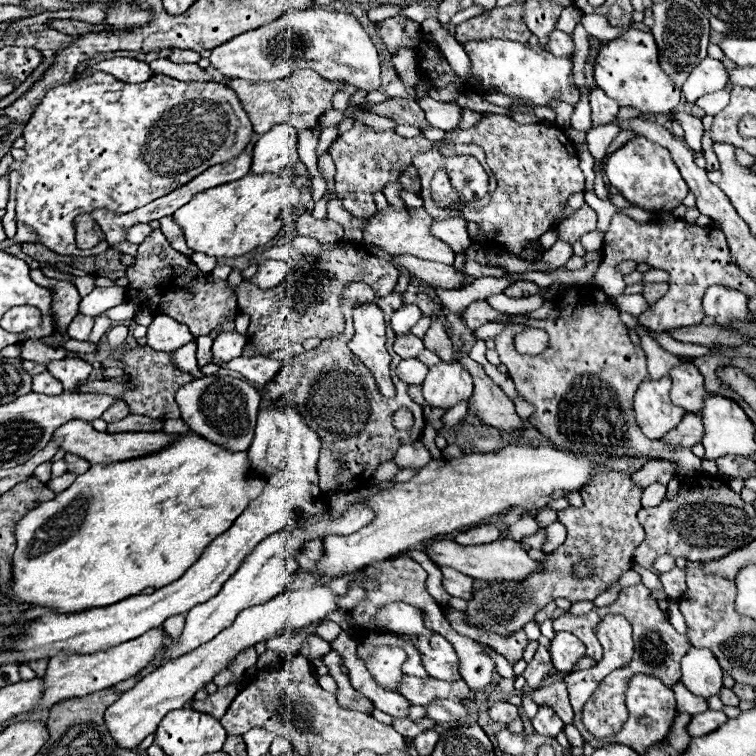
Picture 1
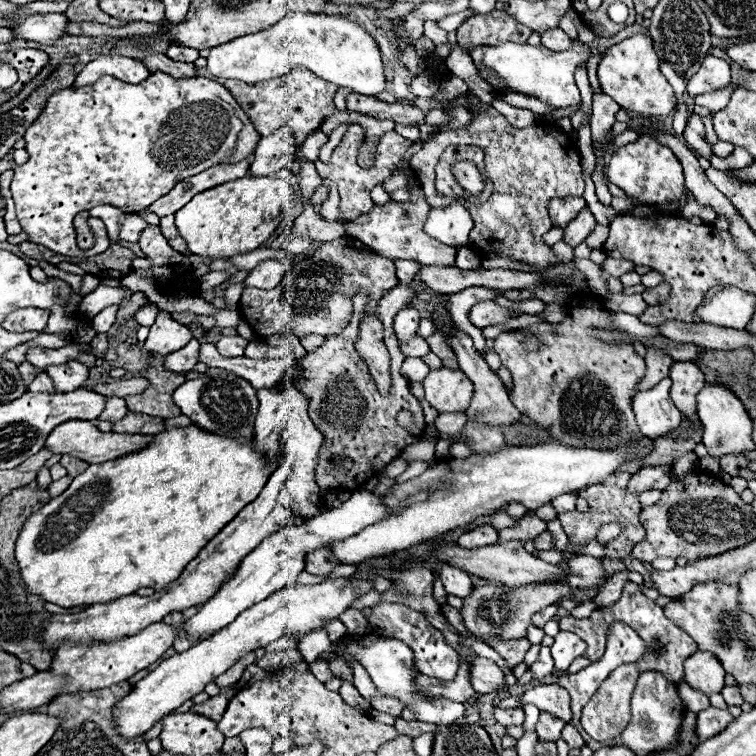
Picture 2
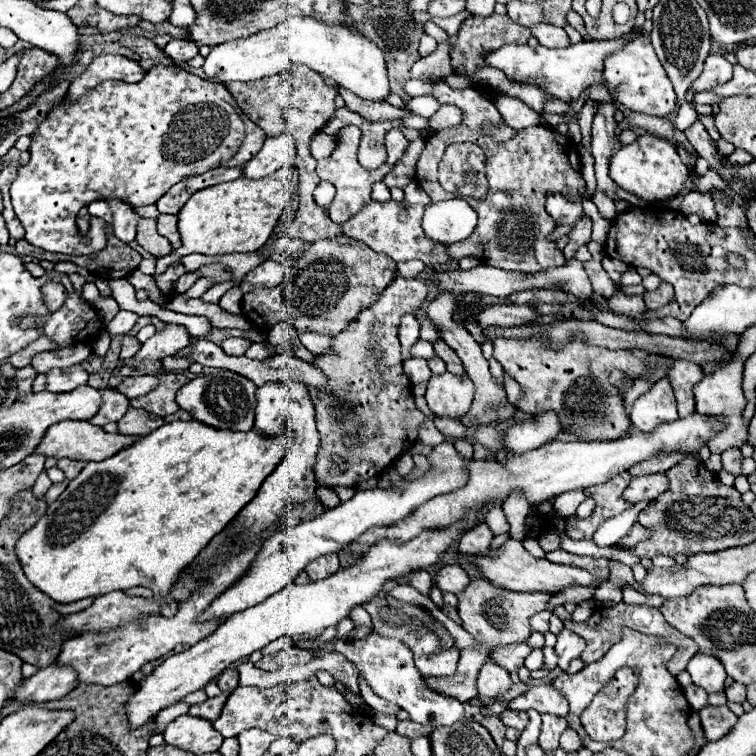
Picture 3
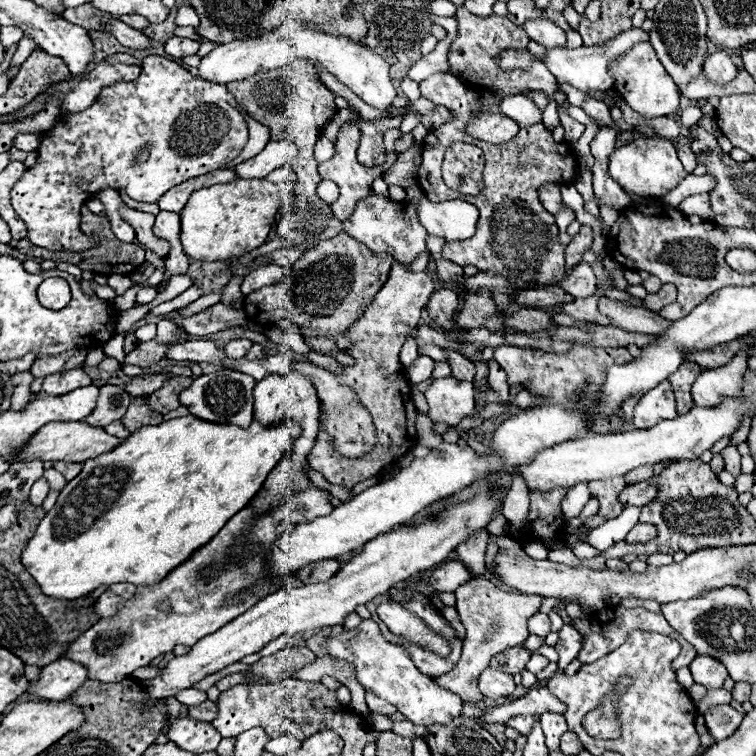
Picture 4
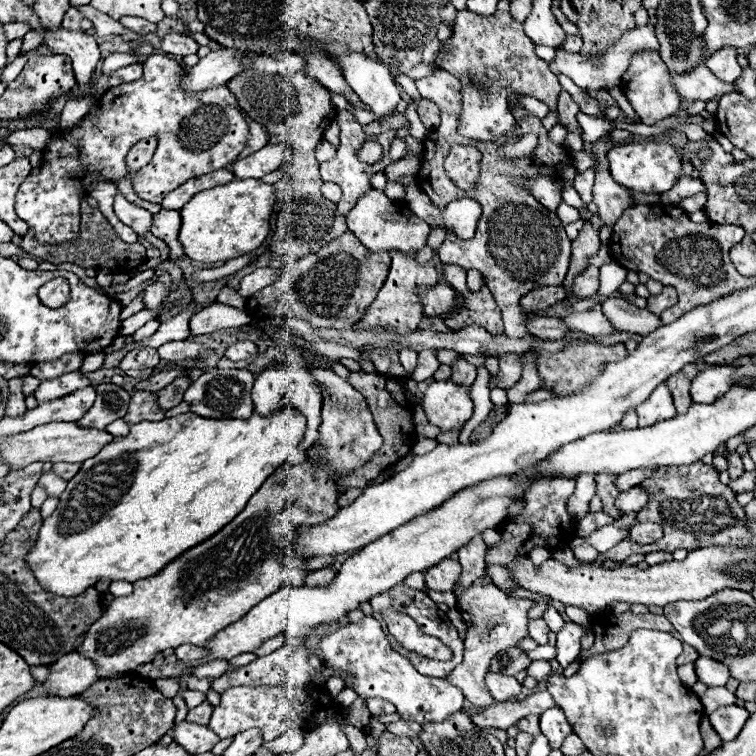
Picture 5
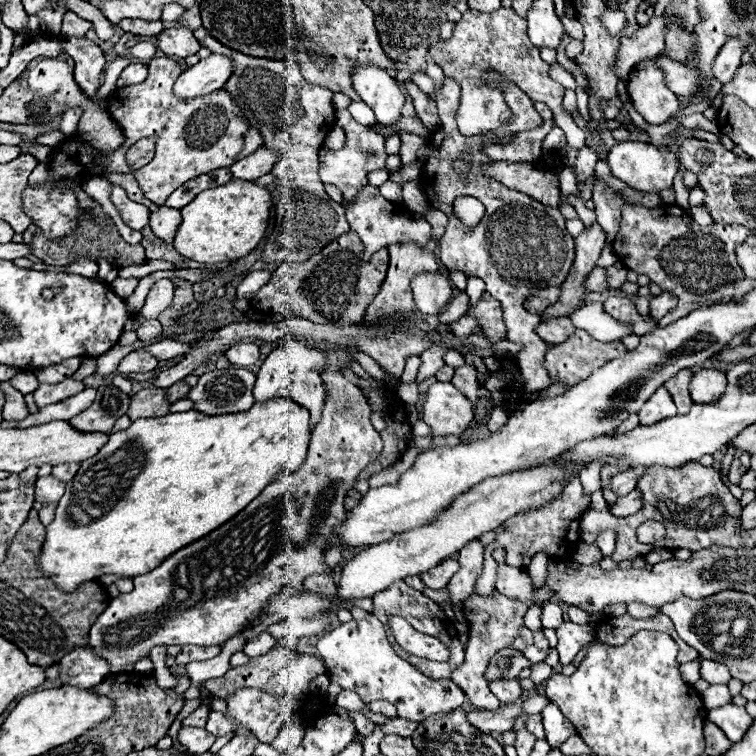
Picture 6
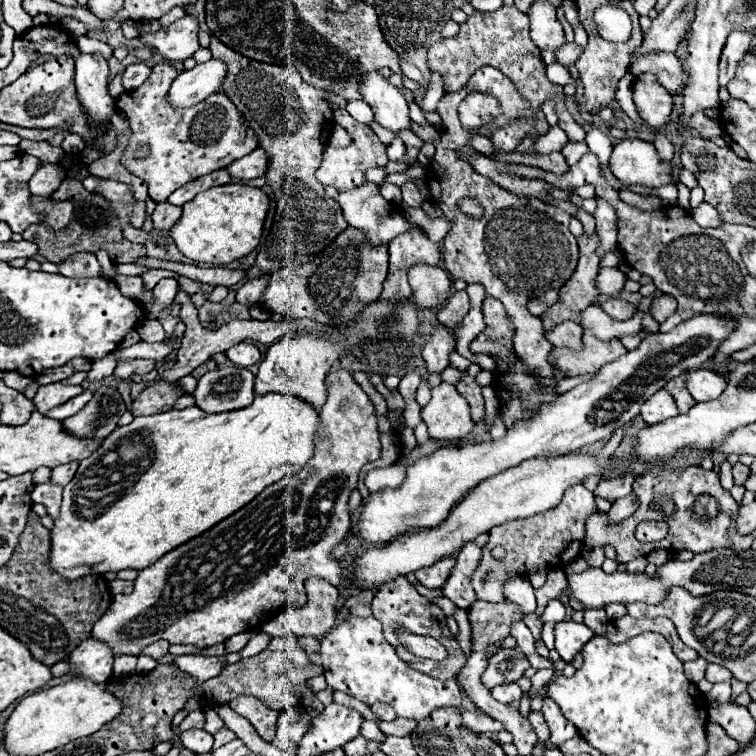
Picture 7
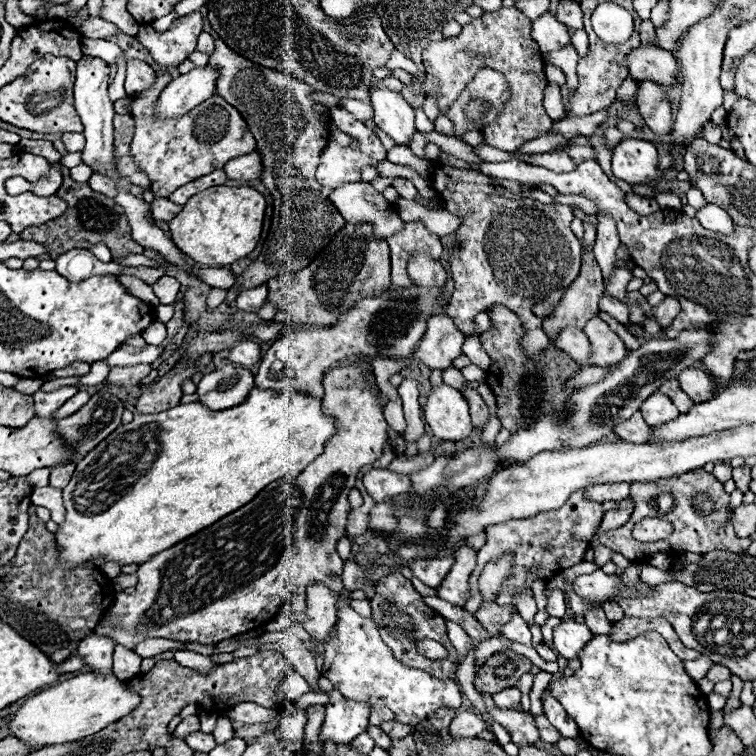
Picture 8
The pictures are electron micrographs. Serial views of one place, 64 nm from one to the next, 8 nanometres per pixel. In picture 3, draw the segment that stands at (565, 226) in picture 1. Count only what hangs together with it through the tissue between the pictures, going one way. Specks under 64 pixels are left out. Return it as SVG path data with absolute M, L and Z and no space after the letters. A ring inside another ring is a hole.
M584 214L584 216L572 226L572 230L568 232L568 246L566 246L566 250L564 250L566 260L572 260L572 258L574 258L574 252L576 252L580 246L584 246L584 244L590 242L590 234L592 234L592 220L590 220L590 216Z

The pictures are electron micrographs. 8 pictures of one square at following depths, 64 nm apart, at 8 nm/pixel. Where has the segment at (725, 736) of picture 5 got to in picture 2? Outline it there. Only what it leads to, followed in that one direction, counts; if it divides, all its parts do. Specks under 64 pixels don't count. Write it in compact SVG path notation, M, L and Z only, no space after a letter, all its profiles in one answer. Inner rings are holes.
M708 708L698 712L698 720L696 720L696 736L700 740L712 738L716 736L720 730L726 728L726 724L730 724L734 718L730 716L728 710L720 710L720 708Z

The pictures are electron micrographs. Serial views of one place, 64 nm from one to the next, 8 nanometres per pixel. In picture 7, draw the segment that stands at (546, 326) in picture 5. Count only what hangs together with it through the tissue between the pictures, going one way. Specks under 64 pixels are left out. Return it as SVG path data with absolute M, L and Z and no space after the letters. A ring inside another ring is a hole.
M560 322L558 326L552 326L550 330L544 328L544 336L546 340L550 340L552 346L566 346L566 348L582 348L582 328L572 322Z

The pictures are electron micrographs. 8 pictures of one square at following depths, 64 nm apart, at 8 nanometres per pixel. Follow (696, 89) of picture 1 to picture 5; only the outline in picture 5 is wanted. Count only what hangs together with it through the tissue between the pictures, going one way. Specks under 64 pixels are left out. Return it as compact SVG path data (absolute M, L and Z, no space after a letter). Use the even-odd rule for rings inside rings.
M732 46L722 48L714 52L710 58L706 58L706 66L722 82L734 82L742 72L742 68L736 62L736 52Z

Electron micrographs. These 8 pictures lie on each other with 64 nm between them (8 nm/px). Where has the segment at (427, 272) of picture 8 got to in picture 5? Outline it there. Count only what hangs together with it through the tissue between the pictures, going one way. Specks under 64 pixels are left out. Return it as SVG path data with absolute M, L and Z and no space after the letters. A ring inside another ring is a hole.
M440 282L430 290L422 292L422 306L424 306L422 312L426 316L444 320L448 318L446 314L450 314L450 310L456 306L456 300L458 300L458 292L450 284Z

